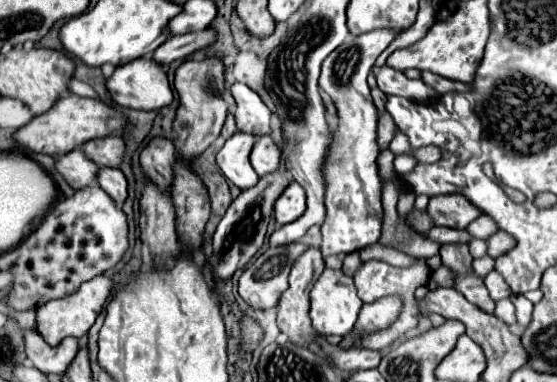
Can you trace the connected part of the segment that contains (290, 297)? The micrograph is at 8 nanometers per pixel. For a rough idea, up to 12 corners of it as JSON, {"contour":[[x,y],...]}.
{"contour":[[311,246],[294,263],[278,301],[278,329],[296,345],[318,335],[310,323],[310,290],[325,269]]}

